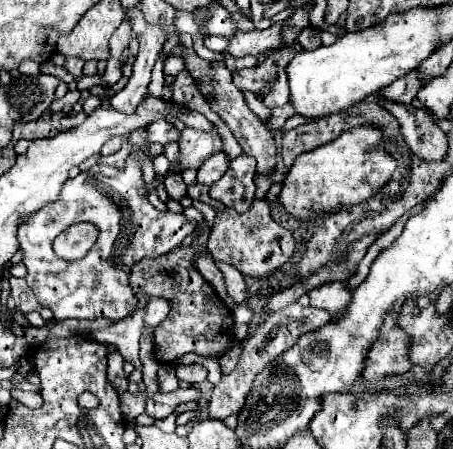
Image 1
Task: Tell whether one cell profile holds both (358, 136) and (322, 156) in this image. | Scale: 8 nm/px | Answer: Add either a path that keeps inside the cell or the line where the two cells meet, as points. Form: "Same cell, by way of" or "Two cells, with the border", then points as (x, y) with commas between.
Same cell, by way of (338, 157)

